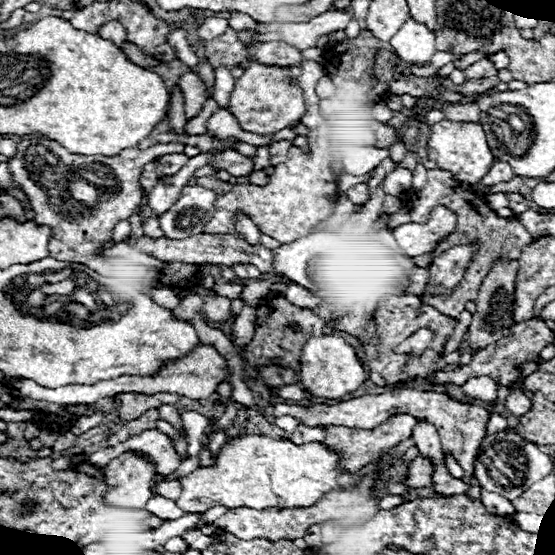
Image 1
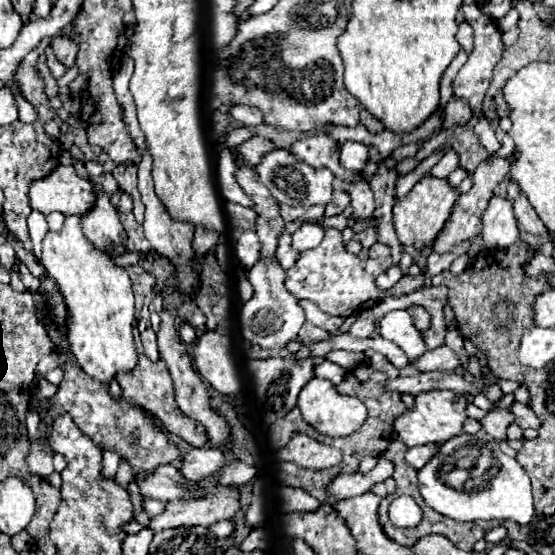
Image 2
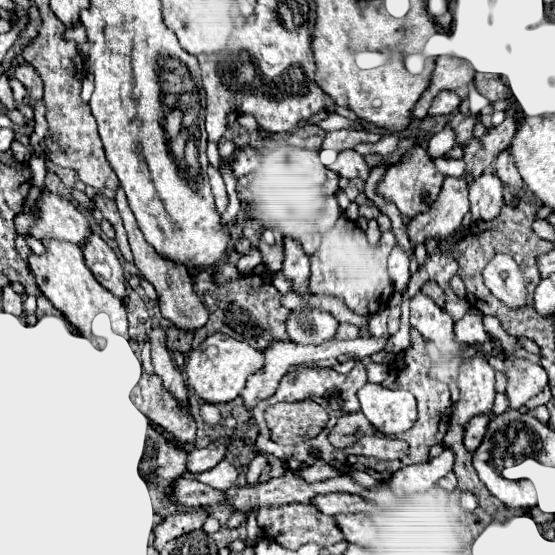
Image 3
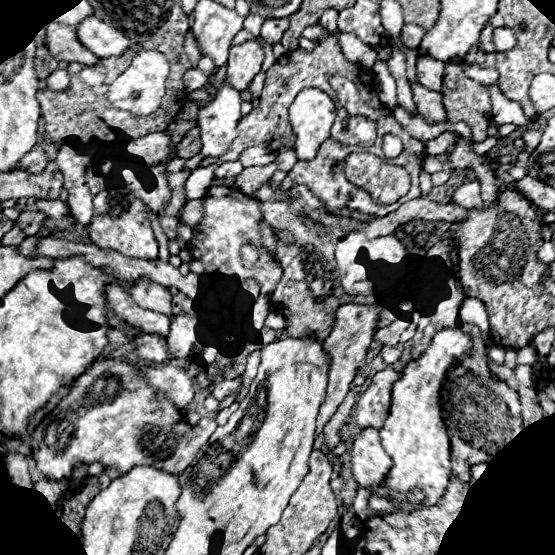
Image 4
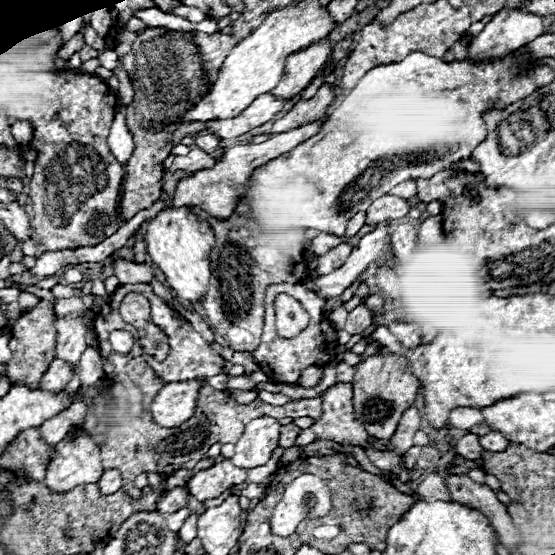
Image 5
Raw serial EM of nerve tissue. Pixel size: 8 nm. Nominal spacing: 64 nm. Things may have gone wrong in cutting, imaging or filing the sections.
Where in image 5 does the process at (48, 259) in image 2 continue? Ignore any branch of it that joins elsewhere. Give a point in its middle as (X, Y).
(251, 71)

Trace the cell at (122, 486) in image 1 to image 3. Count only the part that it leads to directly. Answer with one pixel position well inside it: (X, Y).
(60, 218)

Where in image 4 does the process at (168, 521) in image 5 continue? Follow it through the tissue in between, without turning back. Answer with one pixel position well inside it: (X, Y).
(253, 23)

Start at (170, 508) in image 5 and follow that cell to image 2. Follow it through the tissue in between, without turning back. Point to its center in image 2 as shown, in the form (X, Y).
(419, 455)

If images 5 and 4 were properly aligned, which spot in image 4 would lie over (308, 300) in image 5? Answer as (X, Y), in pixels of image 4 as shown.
(249, 283)

